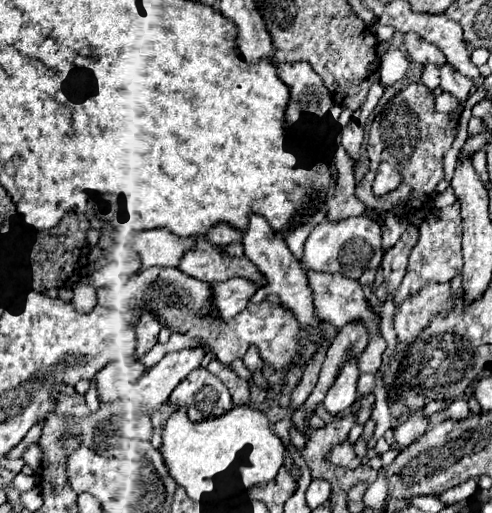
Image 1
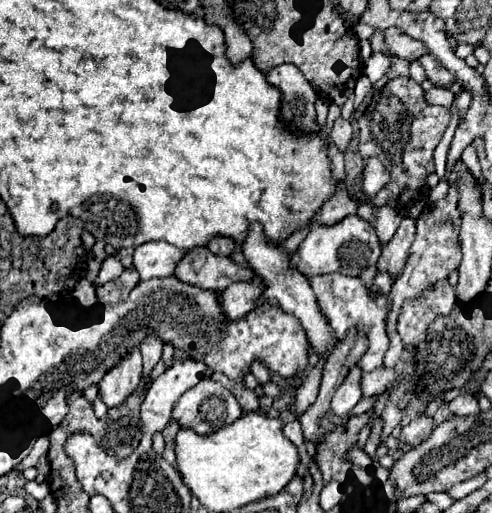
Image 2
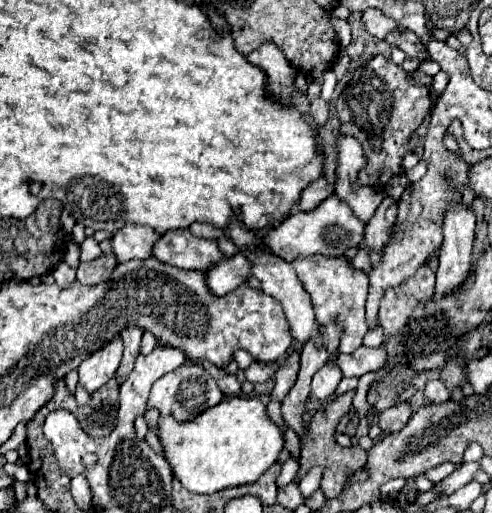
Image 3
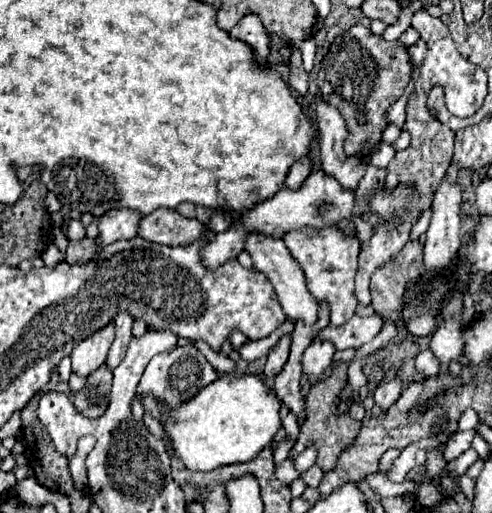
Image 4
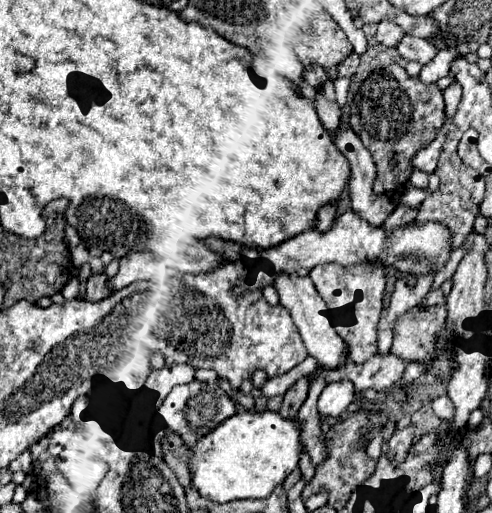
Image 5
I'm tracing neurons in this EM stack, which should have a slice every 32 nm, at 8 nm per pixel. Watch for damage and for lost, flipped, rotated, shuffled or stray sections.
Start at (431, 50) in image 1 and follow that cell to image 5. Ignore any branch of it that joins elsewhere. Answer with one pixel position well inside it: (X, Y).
(389, 35)

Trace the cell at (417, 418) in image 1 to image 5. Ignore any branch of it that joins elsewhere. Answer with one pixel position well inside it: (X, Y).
(401, 441)

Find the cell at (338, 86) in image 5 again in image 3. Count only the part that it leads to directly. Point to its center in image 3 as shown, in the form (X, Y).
(330, 82)

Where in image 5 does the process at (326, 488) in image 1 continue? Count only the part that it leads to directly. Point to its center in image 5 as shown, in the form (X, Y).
(317, 501)

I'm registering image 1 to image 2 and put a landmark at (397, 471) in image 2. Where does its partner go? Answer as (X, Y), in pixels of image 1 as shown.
(385, 474)

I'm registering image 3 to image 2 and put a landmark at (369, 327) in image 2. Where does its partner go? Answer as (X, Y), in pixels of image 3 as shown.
(350, 309)

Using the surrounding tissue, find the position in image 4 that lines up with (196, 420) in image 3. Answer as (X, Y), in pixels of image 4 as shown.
(191, 398)

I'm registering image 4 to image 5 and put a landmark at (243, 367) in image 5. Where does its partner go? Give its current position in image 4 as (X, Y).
(222, 334)

